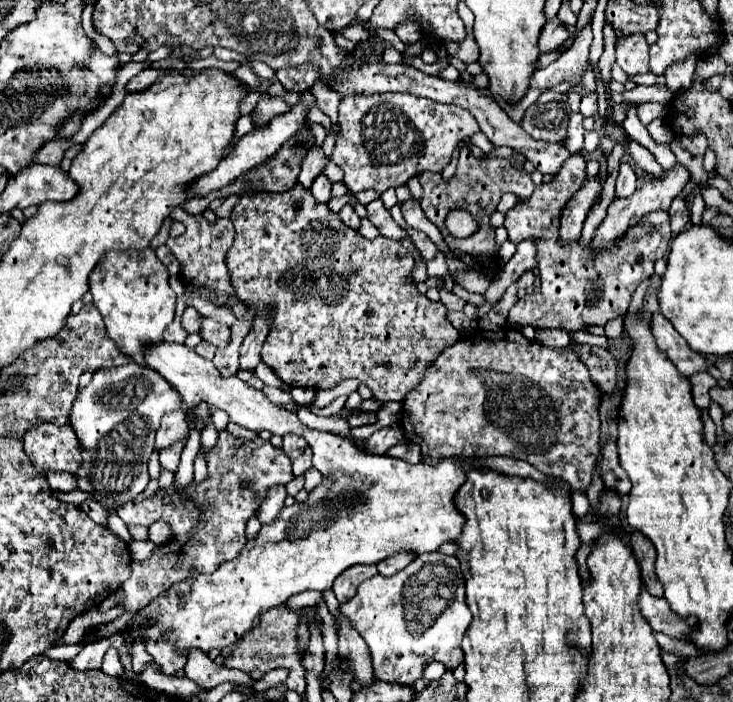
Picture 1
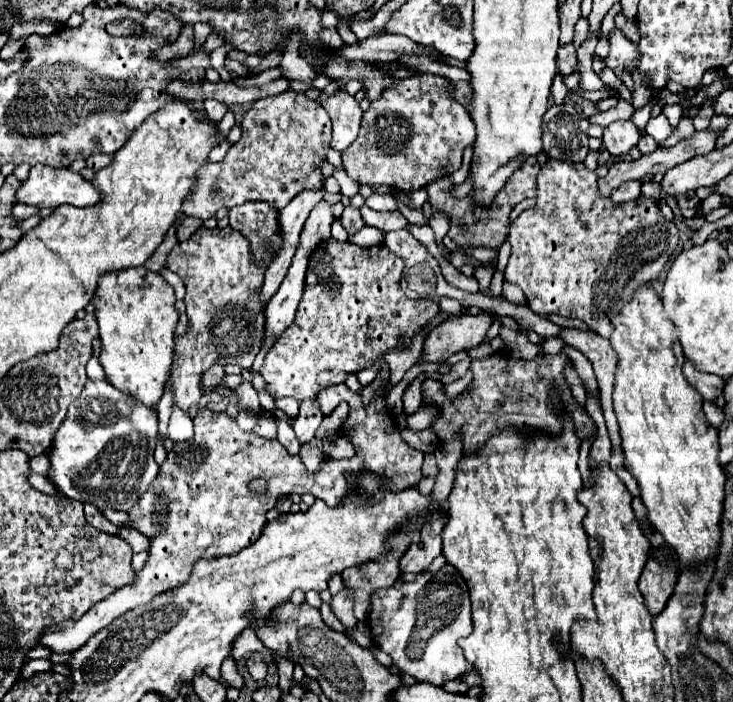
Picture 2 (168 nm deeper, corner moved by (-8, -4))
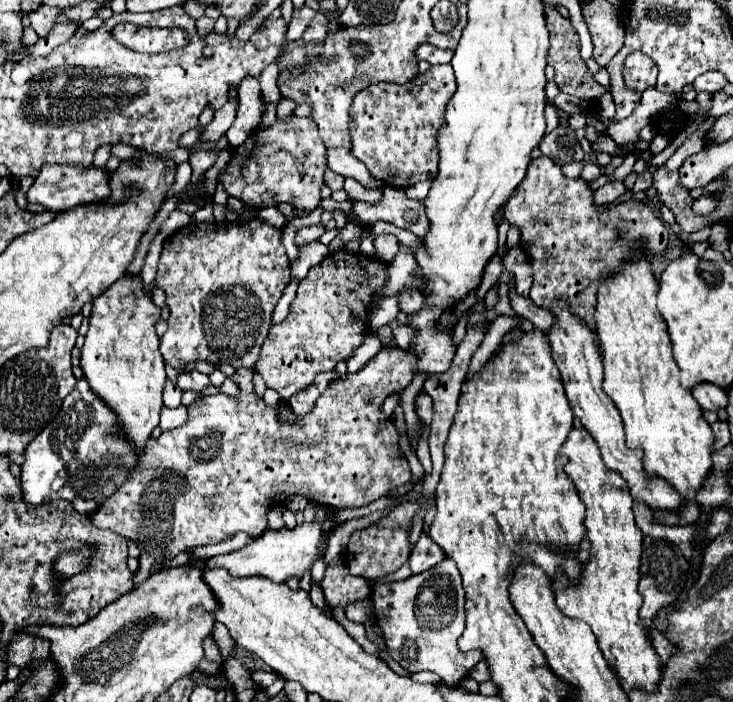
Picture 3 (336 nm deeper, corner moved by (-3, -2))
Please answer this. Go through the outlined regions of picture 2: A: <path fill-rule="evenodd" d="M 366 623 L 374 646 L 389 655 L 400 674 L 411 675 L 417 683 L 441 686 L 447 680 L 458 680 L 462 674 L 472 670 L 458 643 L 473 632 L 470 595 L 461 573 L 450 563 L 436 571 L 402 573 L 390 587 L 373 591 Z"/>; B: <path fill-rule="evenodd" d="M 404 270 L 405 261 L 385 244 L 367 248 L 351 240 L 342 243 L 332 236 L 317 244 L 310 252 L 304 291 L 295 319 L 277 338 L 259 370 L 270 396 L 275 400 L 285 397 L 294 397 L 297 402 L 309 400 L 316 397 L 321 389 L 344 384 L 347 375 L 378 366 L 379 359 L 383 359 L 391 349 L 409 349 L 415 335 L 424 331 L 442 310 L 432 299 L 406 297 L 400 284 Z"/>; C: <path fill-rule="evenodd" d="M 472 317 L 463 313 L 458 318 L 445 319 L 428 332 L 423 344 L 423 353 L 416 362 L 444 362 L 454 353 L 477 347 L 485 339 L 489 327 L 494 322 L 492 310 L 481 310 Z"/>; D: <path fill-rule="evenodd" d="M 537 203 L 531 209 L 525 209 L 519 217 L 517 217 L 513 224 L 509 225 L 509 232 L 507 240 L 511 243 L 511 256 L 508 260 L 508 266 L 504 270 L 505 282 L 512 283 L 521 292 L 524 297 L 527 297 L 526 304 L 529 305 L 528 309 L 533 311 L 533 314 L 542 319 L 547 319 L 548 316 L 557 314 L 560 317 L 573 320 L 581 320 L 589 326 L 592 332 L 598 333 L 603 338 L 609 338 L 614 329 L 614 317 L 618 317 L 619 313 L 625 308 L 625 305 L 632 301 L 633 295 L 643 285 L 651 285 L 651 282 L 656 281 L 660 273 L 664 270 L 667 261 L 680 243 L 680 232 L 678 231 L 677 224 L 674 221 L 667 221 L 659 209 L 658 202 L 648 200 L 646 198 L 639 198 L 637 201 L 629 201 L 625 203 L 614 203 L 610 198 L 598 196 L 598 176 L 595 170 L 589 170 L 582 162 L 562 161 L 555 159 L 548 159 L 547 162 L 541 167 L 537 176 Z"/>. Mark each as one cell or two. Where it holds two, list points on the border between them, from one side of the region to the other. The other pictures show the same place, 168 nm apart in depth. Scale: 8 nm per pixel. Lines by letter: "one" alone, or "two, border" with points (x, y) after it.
A: one
B: one
C: one
D: one

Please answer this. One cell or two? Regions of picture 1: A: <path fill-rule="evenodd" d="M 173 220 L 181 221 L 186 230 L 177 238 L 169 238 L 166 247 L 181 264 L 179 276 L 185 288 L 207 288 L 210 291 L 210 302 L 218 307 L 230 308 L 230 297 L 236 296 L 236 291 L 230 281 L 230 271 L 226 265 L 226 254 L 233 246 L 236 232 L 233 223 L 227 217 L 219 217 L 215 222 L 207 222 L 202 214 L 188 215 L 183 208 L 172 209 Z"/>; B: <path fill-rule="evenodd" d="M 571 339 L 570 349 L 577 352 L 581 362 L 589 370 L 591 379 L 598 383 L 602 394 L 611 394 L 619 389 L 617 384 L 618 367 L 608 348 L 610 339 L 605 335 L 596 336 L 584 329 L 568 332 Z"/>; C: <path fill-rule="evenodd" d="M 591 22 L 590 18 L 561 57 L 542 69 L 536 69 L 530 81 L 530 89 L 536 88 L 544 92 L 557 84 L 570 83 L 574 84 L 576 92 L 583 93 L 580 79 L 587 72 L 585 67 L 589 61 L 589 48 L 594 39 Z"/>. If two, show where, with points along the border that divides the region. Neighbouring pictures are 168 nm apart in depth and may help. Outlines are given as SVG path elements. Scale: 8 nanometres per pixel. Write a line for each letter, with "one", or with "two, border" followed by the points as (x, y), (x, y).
A: one
B: two, border (571, 342), (576, 341), (578, 343), (598, 345), (607, 349)
C: one

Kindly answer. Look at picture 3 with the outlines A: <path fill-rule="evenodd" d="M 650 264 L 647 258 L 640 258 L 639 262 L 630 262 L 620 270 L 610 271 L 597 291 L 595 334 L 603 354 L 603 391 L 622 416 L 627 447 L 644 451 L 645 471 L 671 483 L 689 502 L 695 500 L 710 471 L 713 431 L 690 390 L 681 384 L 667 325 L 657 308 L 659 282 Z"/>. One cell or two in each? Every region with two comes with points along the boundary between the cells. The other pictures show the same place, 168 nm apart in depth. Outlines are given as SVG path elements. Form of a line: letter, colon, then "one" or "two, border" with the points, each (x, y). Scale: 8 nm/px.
A: one

